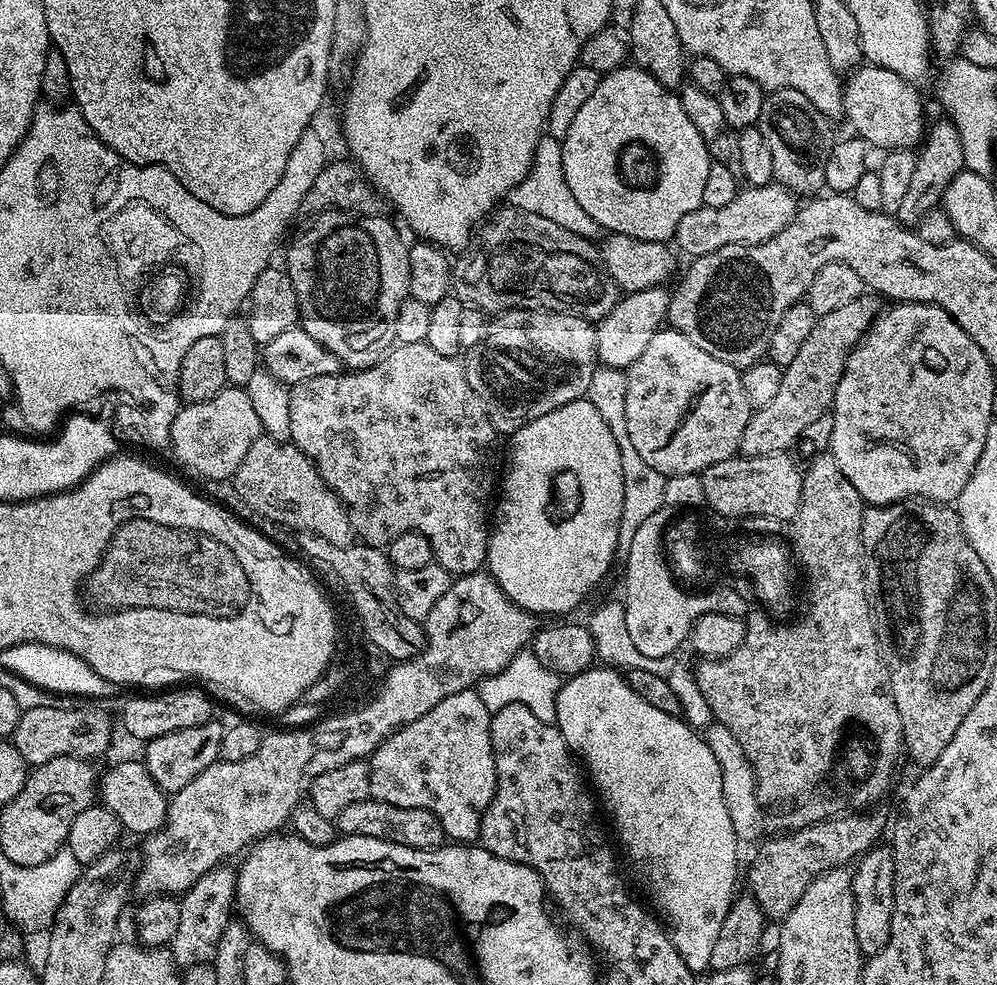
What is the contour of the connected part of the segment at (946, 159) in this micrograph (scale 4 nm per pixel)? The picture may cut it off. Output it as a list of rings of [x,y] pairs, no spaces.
[[[943,118],[936,125],[927,129],[926,135],[919,145],[914,162],[914,175],[910,187],[902,201],[902,206],[894,213],[897,220],[905,226],[916,226],[920,220],[941,207],[944,192],[954,182],[954,178],[965,170],[962,154],[962,138],[952,125],[951,119]]]

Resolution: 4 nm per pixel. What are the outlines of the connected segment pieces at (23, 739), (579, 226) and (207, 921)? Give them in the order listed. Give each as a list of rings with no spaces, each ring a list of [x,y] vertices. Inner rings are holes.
[[[34,706],[21,711],[10,743],[29,766],[45,764],[50,758],[73,756],[95,761],[112,744],[112,720],[100,708],[59,708]]]
[[[545,134],[540,137],[534,154],[534,162],[530,166],[526,178],[522,178],[522,182],[518,182],[518,186],[514,186],[514,190],[510,193],[510,204],[511,207],[518,210],[526,210],[530,214],[550,218],[550,222],[558,222],[558,226],[562,226],[562,230],[570,230],[593,242],[601,239],[600,224],[594,222],[594,218],[590,218],[590,214],[586,214],[586,210],[582,210],[582,206],[578,206],[574,194],[570,194],[570,186],[566,186],[566,174],[562,170],[562,143],[555,140],[553,136]]]
[[[228,867],[212,868],[206,874],[202,874],[202,878],[198,878],[198,882],[194,882],[194,886],[179,897],[182,915],[170,951],[172,959],[181,969],[195,964],[207,964],[216,955],[220,935],[230,922],[231,916],[228,915],[233,915],[236,899],[237,869]]]

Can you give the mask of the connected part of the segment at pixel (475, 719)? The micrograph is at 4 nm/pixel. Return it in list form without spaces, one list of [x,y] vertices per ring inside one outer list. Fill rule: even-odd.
[[[467,688],[450,698],[442,698],[434,710],[422,714],[409,724],[403,724],[373,750],[368,760],[370,797],[378,802],[390,802],[399,808],[421,808],[435,814],[442,822],[445,837],[452,842],[472,842],[480,835],[480,820],[496,793],[496,752],[490,738],[493,713],[486,710],[479,691]]]

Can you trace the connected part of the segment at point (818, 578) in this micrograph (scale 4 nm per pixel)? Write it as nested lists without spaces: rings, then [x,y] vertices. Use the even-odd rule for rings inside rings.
[[[821,454],[811,461],[804,472],[802,502],[798,506],[798,514],[790,522],[790,532],[792,528],[791,551],[794,553],[797,561],[800,559],[800,564],[804,567],[805,574],[808,575],[808,613],[801,620],[794,621],[793,624],[775,624],[774,621],[776,620],[771,615],[765,614],[763,611],[760,611],[761,613],[753,611],[747,617],[744,640],[738,646],[738,650],[734,650],[728,656],[701,659],[699,661],[700,665],[695,665],[694,668],[696,681],[698,682],[698,686],[702,686],[702,694],[706,694],[706,702],[710,702],[713,717],[719,723],[724,724],[726,730],[730,730],[738,740],[744,740],[744,736],[748,736],[748,724],[756,724],[756,720],[772,720],[772,732],[768,732],[768,740],[764,740],[764,736],[760,736],[760,740],[752,740],[752,748],[748,748],[748,752],[752,752],[751,760],[756,760],[755,768],[760,768],[760,776],[764,776],[764,772],[780,772],[780,768],[784,768],[784,760],[780,760],[780,756],[792,756],[792,752],[796,752],[796,756],[815,756],[815,758],[819,759],[819,771],[824,773],[824,775],[817,783],[816,788],[810,793],[812,808],[805,810],[804,818],[802,818],[804,824],[815,824],[818,820],[827,820],[837,814],[843,813],[845,809],[853,809],[850,807],[854,804],[854,798],[860,804],[859,807],[864,808],[875,805],[872,803],[875,800],[882,799],[887,794],[888,787],[894,783],[894,777],[888,772],[870,772],[872,762],[870,762],[870,754],[864,748],[864,740],[874,740],[874,736],[858,736],[856,742],[850,748],[838,750],[837,756],[832,754],[832,748],[836,748],[836,736],[840,736],[841,731],[876,732],[876,740],[880,740],[880,760],[884,760],[884,764],[898,764],[898,761],[901,759],[900,756],[902,756],[902,745],[904,743],[902,718],[898,714],[898,706],[894,702],[886,679],[884,658],[880,655],[880,643],[876,637],[876,622],[872,615],[872,604],[868,600],[868,588],[864,582],[860,527],[862,526],[865,507],[865,502],[858,494],[858,490],[854,490],[854,486],[850,486],[850,482],[846,478],[846,474],[842,474],[842,470],[838,470],[838,462],[834,462],[832,455]]]

